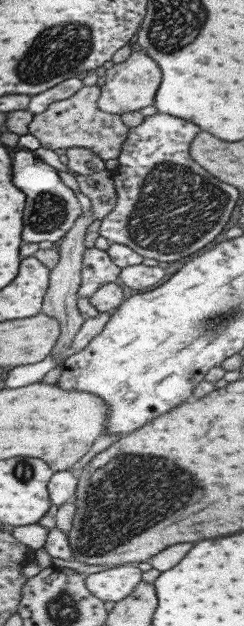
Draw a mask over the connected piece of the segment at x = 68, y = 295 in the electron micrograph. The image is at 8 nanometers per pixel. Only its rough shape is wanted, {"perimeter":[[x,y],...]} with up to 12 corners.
{"perimeter":[[81,212],[60,239],[40,312],[59,321],[53,348],[69,348],[84,319],[75,306],[83,238],[92,223]]}

